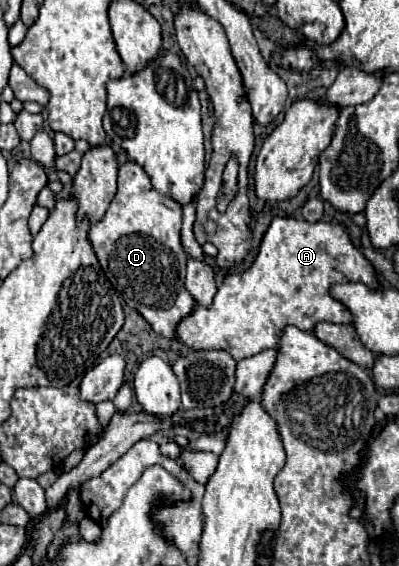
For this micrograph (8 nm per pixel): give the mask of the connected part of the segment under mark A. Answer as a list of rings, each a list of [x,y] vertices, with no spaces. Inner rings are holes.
[[[277,216],[265,232],[251,268],[229,274],[209,308],[197,304],[191,316],[181,320],[177,336],[183,344],[197,350],[227,350],[235,360],[249,358],[275,348],[283,328],[289,324],[307,332],[323,320],[349,324],[353,320],[349,308],[329,294],[337,282],[363,282],[367,286],[371,284],[371,290],[381,286],[377,270],[341,226],[329,222],[309,224],[305,220]]]

